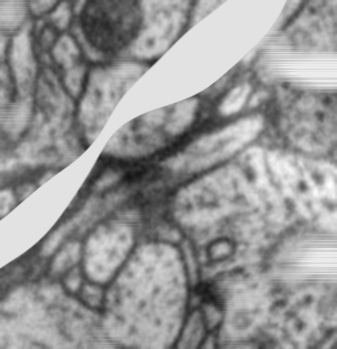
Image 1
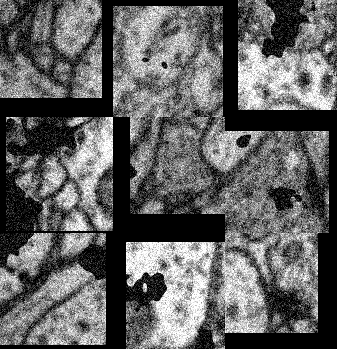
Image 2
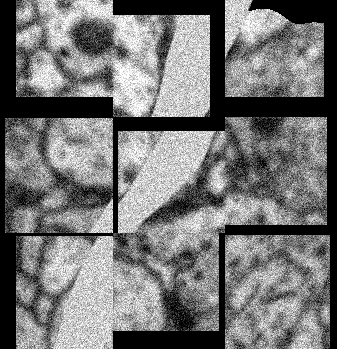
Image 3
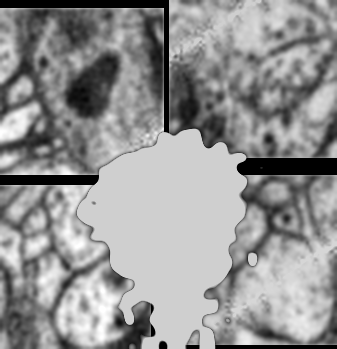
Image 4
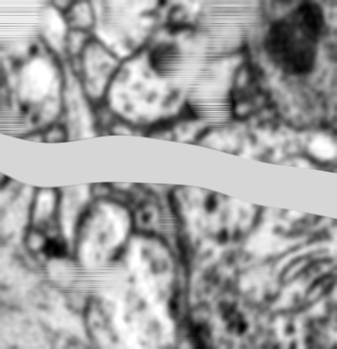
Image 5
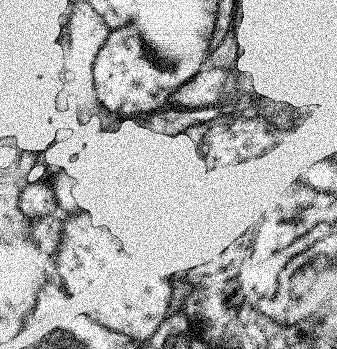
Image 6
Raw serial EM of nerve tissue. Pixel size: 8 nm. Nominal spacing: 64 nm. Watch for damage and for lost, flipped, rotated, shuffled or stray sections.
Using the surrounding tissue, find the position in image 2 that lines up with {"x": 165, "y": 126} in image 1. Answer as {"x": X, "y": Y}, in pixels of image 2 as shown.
{"x": 26, "y": 268}

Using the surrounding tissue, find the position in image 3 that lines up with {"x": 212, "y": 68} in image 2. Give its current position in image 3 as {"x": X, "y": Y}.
{"x": 312, "y": 333}

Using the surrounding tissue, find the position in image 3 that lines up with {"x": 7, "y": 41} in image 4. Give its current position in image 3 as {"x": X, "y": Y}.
{"x": 139, "y": 65}

